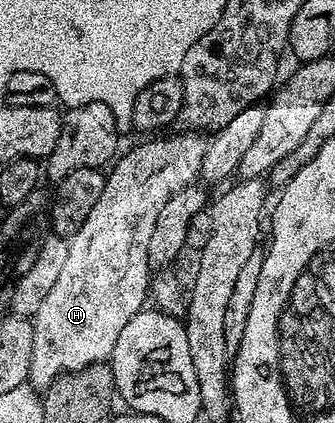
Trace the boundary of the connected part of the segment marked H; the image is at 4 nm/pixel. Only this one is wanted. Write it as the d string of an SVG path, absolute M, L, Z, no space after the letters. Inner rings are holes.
M180 134L184 135L172 135L169 139L152 137L149 138L152 139L149 143L144 143L125 155L123 152L115 160L111 168L113 171L107 172L98 205L90 209L90 217L86 217L76 234L68 239L66 262L54 281L53 288L46 293L45 300L32 316L34 349L29 382L37 390L47 390L57 376L68 371L77 371L90 364L109 360L123 327L145 306L144 301L148 299L154 271L148 263L154 221L158 221L158 213L162 213L166 201L170 201L174 193L197 182L202 161L208 152L209 140L203 134Z

